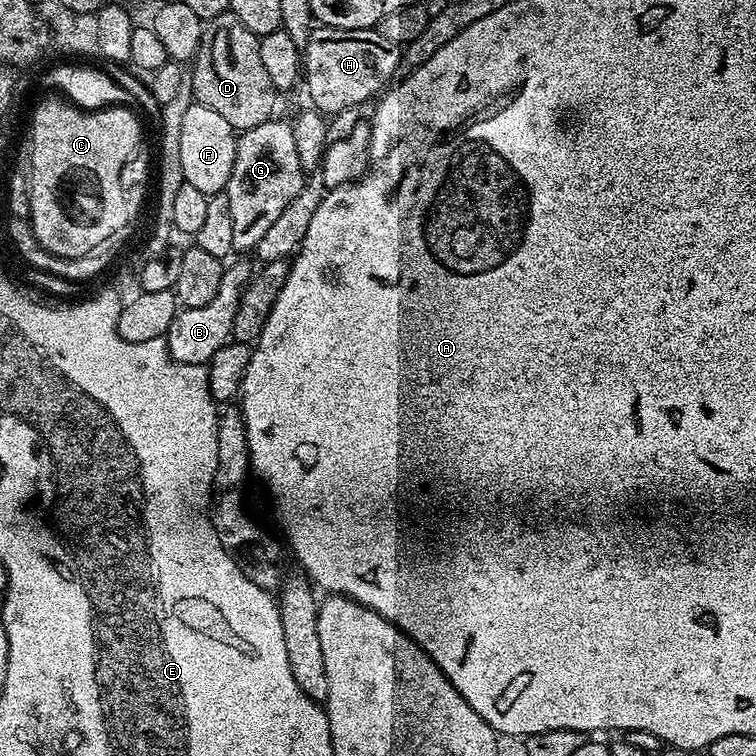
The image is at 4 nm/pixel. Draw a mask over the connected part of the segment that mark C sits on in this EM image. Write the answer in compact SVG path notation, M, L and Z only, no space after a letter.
M64 98L55 99L42 101L32 112L32 135L30 135L30 141L33 146L33 170L29 182L30 212L28 220L32 225L34 234L38 238L38 242L43 248L50 250L50 254L63 257L90 255L92 249L98 246L102 240L112 236L112 228L120 228L120 223L126 218L123 206L118 203L120 195L118 195L114 186L114 181L118 179L122 157L141 147L140 120L131 112L133 109L128 106L99 108L96 111L88 111L84 108L76 107L76 105L69 103Z

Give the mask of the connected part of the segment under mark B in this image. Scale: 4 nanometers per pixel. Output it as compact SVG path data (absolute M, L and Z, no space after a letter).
M240 258L237 264L229 263L225 267L221 285L218 286L218 293L215 294L213 301L208 302L204 307L192 307L177 311L174 321L170 324L168 335L165 337L172 359L180 364L207 365L212 356L226 343L229 343L234 314L238 314L240 294L254 275L253 265L248 265L244 260L247 259Z

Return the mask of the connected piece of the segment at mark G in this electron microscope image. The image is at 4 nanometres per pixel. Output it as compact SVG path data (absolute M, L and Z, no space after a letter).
M278 120L262 122L262 126L254 126L236 138L234 170L230 170L226 195L230 202L234 249L240 254L251 253L262 240L262 234L282 219L286 206L305 191L306 173L294 147L294 134L287 123Z

